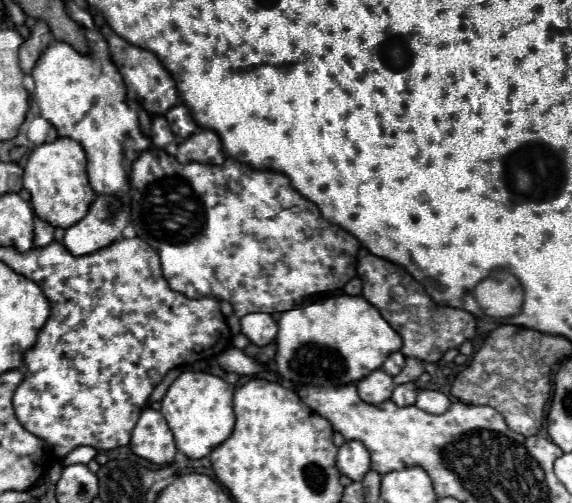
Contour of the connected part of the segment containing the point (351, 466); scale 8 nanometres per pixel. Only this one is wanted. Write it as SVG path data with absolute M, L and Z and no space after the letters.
M358 440L344 442L338 450L336 466L342 474L346 474L352 480L362 480L364 474L370 470L370 454L366 446Z

